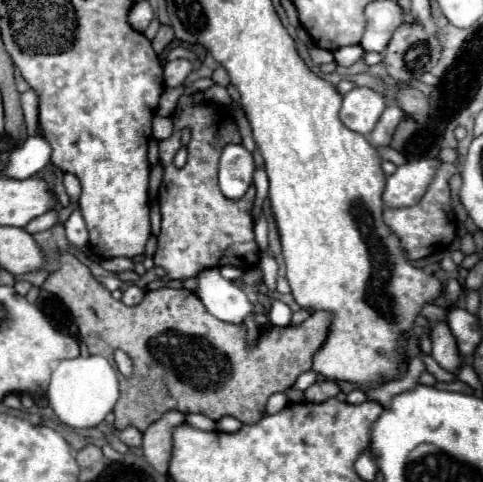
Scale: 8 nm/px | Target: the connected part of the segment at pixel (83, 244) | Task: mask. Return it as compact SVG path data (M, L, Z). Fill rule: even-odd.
M74 210L70 214L70 218L64 222L64 228L66 228L66 238L72 246L80 250L88 250L88 230L84 218L80 216L80 210Z

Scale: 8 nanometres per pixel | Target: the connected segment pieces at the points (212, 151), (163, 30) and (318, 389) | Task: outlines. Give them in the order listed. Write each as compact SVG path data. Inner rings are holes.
M180 96L178 106L174 114L170 116L174 124L174 132L170 138L160 140L158 146L158 158L162 166L162 184L158 190L158 202L160 202L160 214L162 214L162 230L158 236L158 250L154 254L156 266L164 268L166 274L174 280L186 280L190 276L196 276L198 270L204 270L206 266L210 268L220 268L220 266L234 266L240 270L250 270L258 264L260 260L260 248L254 240L254 218L252 218L252 206L254 206L254 196L256 188L250 186L248 192L240 200L230 200L220 192L218 186L218 158L224 146L228 144L240 144L242 136L238 132L234 114L216 102L194 102L194 96ZM188 126L192 130L192 140L188 144L188 162L186 166L178 168L174 166L174 156L180 150L180 130Z
M162 24L160 30L158 30L158 34L156 34L156 38L152 40L154 50L156 50L156 52L162 52L162 50L172 42L172 38L174 38L174 34L172 34L172 26Z
M320 380L320 382L312 384L304 392L304 398L306 398L306 402L324 402L328 398L334 398L338 392L340 392L340 388L338 388L336 382L332 382L332 380Z

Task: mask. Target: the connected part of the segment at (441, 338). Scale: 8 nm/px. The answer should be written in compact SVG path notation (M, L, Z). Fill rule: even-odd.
M438 322L432 328L432 358L448 372L456 372L460 368L458 344L446 322Z

